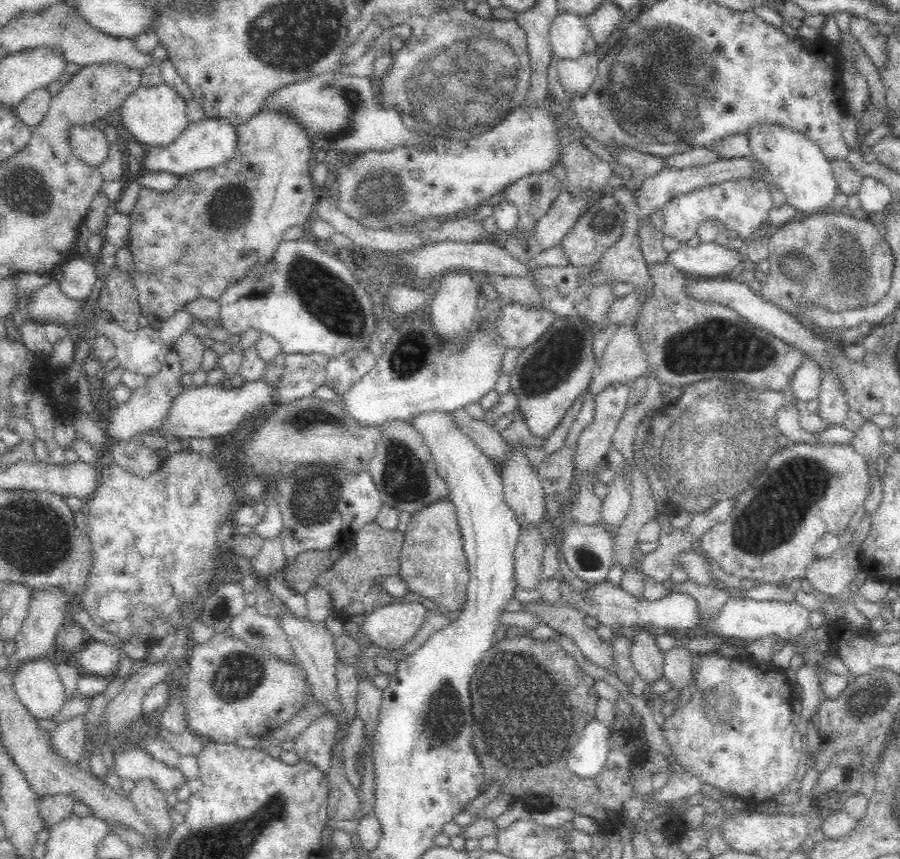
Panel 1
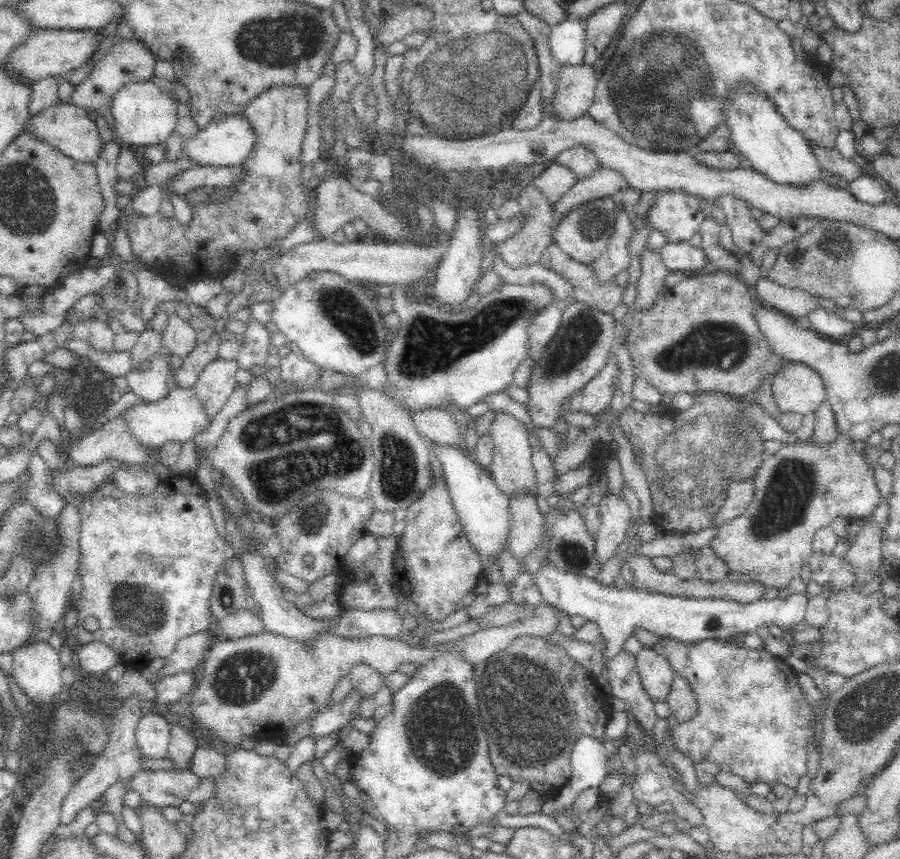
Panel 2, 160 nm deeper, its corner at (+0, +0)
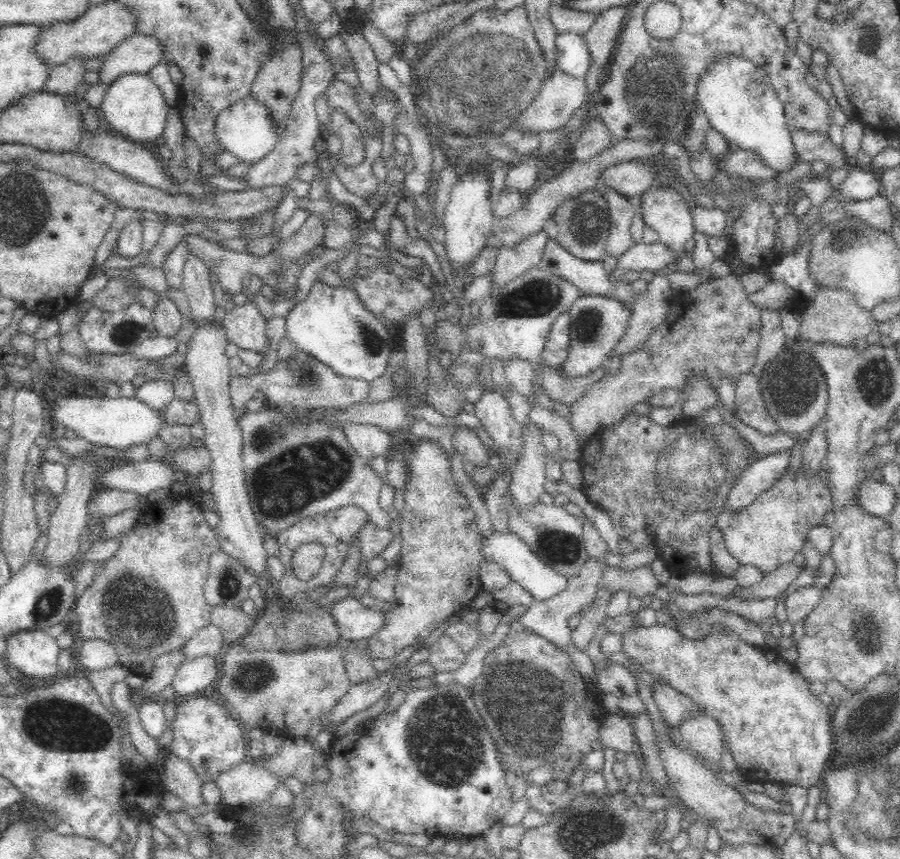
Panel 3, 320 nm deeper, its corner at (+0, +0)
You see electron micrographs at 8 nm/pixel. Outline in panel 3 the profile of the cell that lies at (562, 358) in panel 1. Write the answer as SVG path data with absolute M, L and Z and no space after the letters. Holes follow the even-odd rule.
M587 296L577 298L572 306L567 310L569 316L569 347L567 350L566 362L562 366L558 367L558 373L566 379L583 378L585 375L591 374L597 368L607 365L608 356L612 353L618 341L623 337L625 333L628 321L629 321L629 307L628 303L622 303L613 296Z

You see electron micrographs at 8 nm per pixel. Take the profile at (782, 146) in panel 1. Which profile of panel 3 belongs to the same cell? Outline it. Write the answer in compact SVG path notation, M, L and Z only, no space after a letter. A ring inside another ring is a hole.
M728 56L726 60L710 64L698 84L698 104L706 113L710 126L729 144L740 150L751 150L776 175L790 171L801 161L779 96L768 75L749 60Z

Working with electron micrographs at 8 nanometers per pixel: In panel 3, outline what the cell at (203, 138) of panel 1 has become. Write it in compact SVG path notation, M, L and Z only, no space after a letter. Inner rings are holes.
M248 96L240 102L232 104L230 108L217 113L215 125L213 126L213 138L223 150L230 152L236 160L255 163L268 156L276 146L277 134L271 122L267 108Z

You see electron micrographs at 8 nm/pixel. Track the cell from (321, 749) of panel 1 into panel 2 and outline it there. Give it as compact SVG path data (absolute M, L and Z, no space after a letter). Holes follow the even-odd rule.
M352 689L341 702L336 703L336 706L322 708L317 713L316 718L312 720L309 736L315 740L339 732L341 728L348 724L354 711L358 711L363 700L364 696L359 696Z

